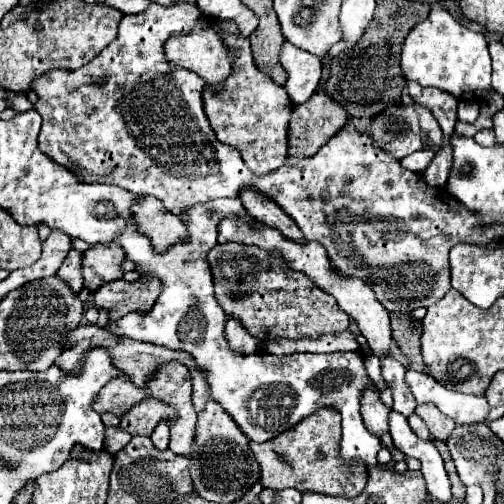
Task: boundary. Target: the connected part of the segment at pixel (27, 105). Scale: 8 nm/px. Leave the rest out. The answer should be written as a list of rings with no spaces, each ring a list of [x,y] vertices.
[[[6,91],[6,93],[8,93],[8,108],[12,108],[18,113],[34,109],[34,105],[26,99],[26,95],[24,95],[24,93],[14,93],[14,91]]]

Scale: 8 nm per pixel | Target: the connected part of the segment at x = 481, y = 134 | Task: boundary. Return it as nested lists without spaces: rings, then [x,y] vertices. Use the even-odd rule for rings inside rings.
[[[483,129],[478,131],[474,136],[474,140],[481,146],[492,147],[496,143],[496,137],[493,129]]]

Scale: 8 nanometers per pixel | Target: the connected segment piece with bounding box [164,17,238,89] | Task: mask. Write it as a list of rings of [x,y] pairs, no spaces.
[[[204,17],[204,19],[200,19],[200,23],[196,23],[192,35],[172,37],[172,39],[168,39],[168,43],[166,43],[166,47],[164,47],[170,61],[178,63],[178,65],[184,67],[184,69],[194,71],[196,75],[200,75],[200,77],[202,77],[208,85],[212,85],[214,89],[218,89],[220,81],[226,79],[226,77],[232,73],[232,59],[234,59],[234,55],[232,55],[232,53],[222,45],[222,41],[220,41],[220,33],[216,31],[218,25],[222,27],[222,31],[238,35],[238,31],[236,31],[234,25],[220,23],[220,21],[214,21],[214,19]]]

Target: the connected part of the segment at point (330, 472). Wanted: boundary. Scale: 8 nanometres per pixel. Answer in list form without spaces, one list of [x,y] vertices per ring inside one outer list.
[[[320,409],[312,415],[308,415],[306,419],[302,419],[294,429],[288,429],[286,433],[278,435],[276,439],[268,441],[268,443],[252,443],[252,453],[256,457],[256,461],[260,463],[262,475],[260,475],[260,483],[262,487],[274,489],[274,491],[282,491],[282,489],[296,489],[300,493],[322,493],[322,495],[332,495],[332,497],[346,497],[346,499],[354,499],[358,497],[368,481],[368,471],[364,467],[364,463],[360,461],[352,461],[350,465],[340,457],[340,413],[336,409]]]

